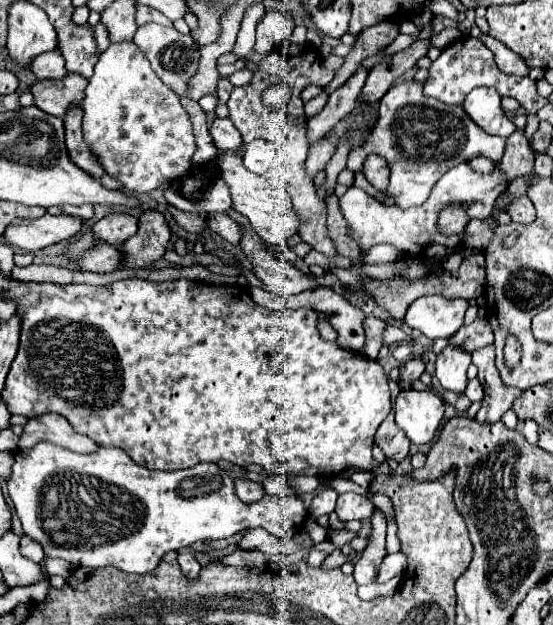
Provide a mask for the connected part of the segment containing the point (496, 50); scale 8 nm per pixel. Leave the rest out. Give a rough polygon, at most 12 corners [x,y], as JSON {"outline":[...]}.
{"outline":[[483,34],[483,44],[495,54],[497,66],[507,74],[529,76],[529,67],[503,42]]}

